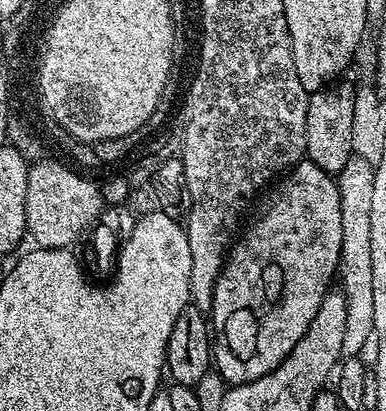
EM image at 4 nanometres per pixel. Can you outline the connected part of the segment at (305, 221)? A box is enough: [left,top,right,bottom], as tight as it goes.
[208,158,342,386]

